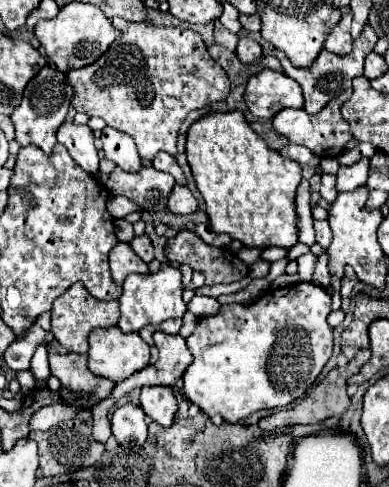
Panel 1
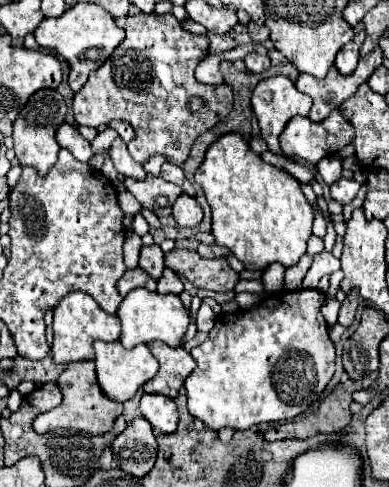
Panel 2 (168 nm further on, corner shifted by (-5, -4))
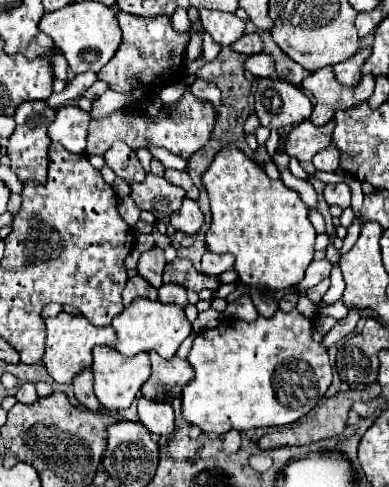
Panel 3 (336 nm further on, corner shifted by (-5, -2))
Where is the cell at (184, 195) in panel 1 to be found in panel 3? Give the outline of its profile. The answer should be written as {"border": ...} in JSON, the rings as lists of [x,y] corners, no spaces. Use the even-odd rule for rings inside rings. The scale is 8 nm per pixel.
{"border":[[[185,198],[183,206],[171,216],[171,224],[177,232],[183,232],[187,236],[197,234],[203,226],[203,214],[201,214],[197,202],[191,198]]]}

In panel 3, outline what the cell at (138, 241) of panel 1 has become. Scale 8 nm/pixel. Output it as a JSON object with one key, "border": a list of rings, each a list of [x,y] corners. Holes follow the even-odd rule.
{"border":[[[151,248],[151,250],[147,250],[147,252],[141,254],[137,272],[139,272],[139,276],[143,276],[151,286],[159,288],[159,286],[163,284],[163,282],[161,282],[163,268],[165,268],[163,250],[161,250],[161,248]]]}

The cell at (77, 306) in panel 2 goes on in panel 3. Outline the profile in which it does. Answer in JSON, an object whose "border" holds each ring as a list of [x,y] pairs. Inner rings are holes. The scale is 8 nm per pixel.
{"border":[[[61,312],[55,318],[45,320],[47,326],[47,340],[45,340],[45,354],[43,354],[43,366],[47,374],[59,382],[59,384],[71,384],[71,380],[83,372],[85,368],[91,368],[91,350],[93,346],[113,346],[115,344],[115,330],[113,328],[95,328],[91,322],[87,322],[85,316],[71,316],[67,312]]]}

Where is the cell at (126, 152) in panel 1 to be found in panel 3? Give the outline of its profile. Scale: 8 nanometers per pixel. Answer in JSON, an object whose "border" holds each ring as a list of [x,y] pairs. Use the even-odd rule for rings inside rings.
{"border":[[[115,142],[107,152],[105,152],[105,164],[123,180],[127,182],[141,182],[145,178],[145,172],[141,168],[141,162],[137,160],[137,154],[125,144],[125,142]]]}

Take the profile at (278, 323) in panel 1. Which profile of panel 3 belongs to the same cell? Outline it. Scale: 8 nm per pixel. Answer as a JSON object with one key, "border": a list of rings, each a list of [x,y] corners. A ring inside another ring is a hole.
{"border":[[[277,310],[273,318],[259,316],[253,322],[225,318],[221,326],[197,334],[189,352],[189,364],[195,370],[195,378],[183,388],[183,418],[189,424],[199,426],[203,432],[225,434],[229,430],[251,430],[289,426],[313,410],[331,384],[331,366],[327,350],[311,336],[313,322],[303,318],[297,310],[285,314]]]}

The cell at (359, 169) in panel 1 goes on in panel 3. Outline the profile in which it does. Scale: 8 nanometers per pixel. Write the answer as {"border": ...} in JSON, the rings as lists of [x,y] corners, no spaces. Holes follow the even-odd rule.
{"border":[[[327,184],[323,190],[323,198],[329,206],[339,206],[339,208],[349,208],[351,204],[351,190],[347,184]]]}

